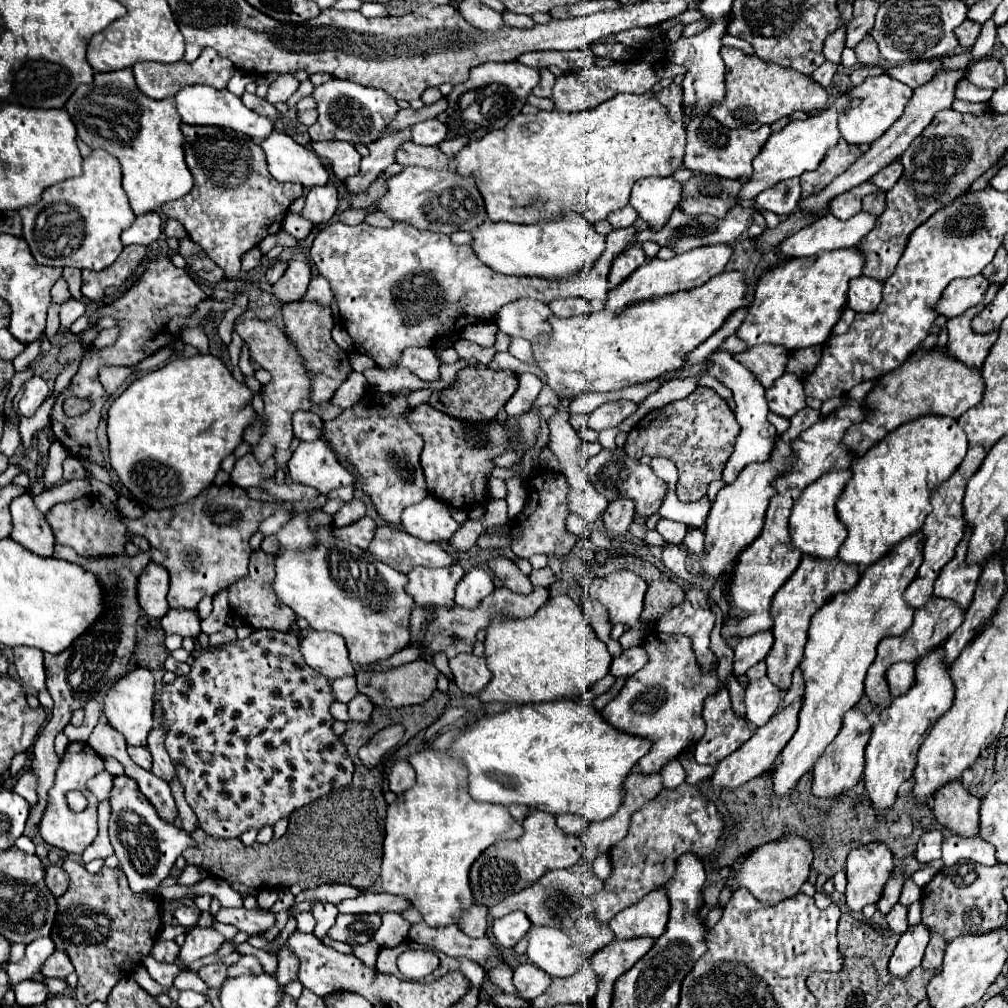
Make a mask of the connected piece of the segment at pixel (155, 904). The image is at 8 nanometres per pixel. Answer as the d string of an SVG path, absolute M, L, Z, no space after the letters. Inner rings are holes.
M70 859L62 865L70 875L70 889L58 897L58 915L52 927L52 941L58 951L64 951L78 975L76 999L82 1005L92 1001L106 1001L116 981L130 975L132 959L138 963L140 955L150 953L160 921L160 901L146 893L132 893L126 875L120 869L102 867L92 875L84 865ZM150 929L150 931L148 931ZM118 971L118 979L116 979Z

